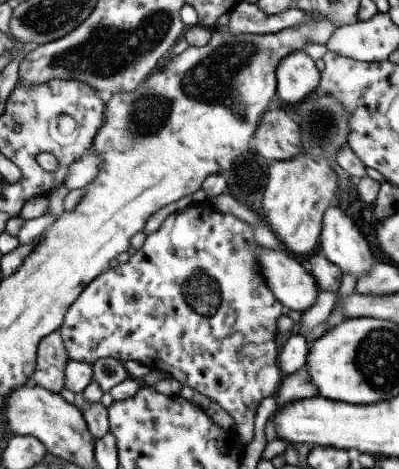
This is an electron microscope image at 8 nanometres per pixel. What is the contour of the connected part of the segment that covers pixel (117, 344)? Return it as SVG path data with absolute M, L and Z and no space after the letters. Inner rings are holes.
M208 202L190 203L182 210L165 217L154 232L145 236L143 245L128 257L125 264L109 268L104 274L87 285L77 301L70 307L64 319L64 324L59 329L65 347L71 359L75 361L94 364L98 359L106 357L114 357L122 362L131 359L131 361L145 365L151 371L159 370L169 374L172 379L177 380L183 386L187 385L187 387L195 389L195 391L209 397L211 401L215 401L219 407L222 407L232 417L233 431L239 436L239 441L245 445L253 437L253 416L257 405L263 397L275 393L283 378L283 373L276 363L279 348L275 346L274 342L277 333L275 321L281 315L282 305L269 291L259 270L259 265L257 265L257 260L258 245L253 240L253 228L249 227L249 224L237 219L232 214L214 210Z

